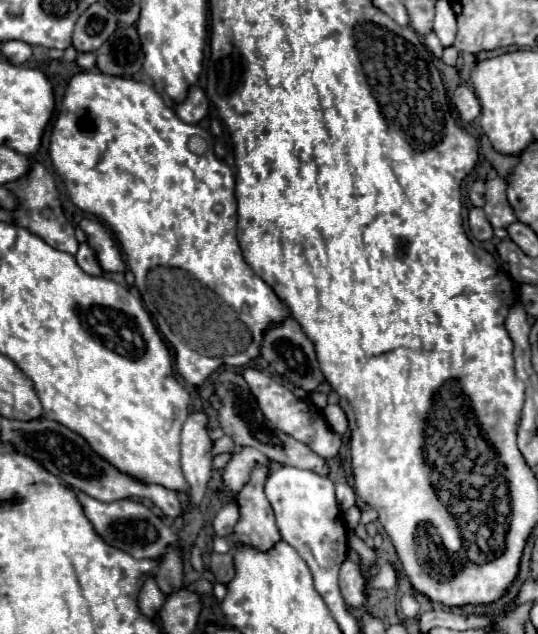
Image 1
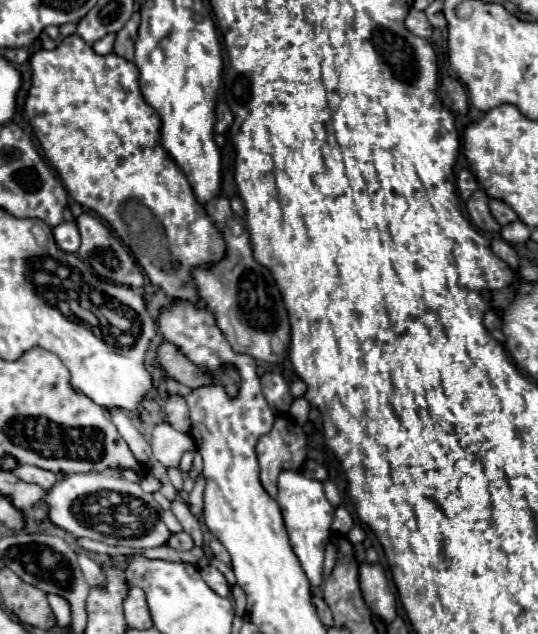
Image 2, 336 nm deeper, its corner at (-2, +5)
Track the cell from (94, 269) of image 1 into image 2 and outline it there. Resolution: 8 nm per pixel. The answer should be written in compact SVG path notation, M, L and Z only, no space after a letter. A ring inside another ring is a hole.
M62 222L62 224L52 228L52 234L54 234L56 244L62 250L66 250L66 252L76 252L78 250L80 234L78 234L78 228L76 228L76 222Z

